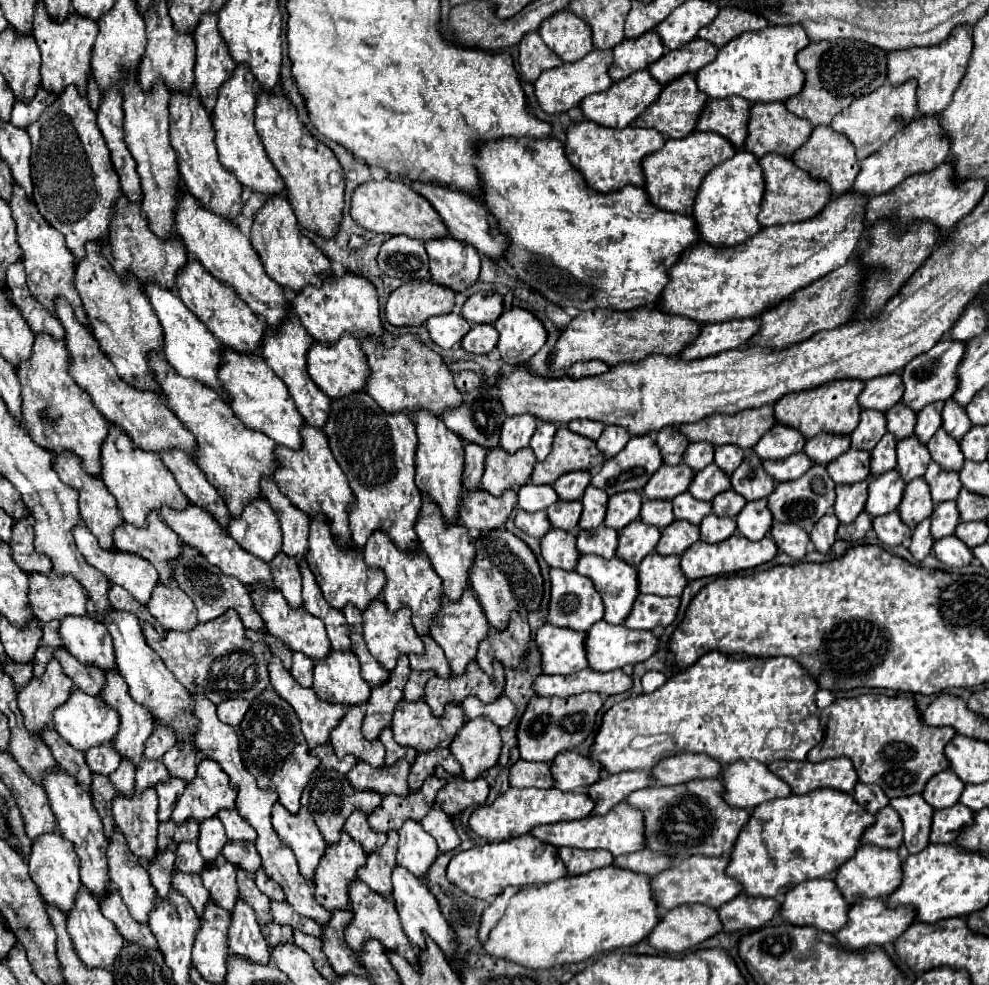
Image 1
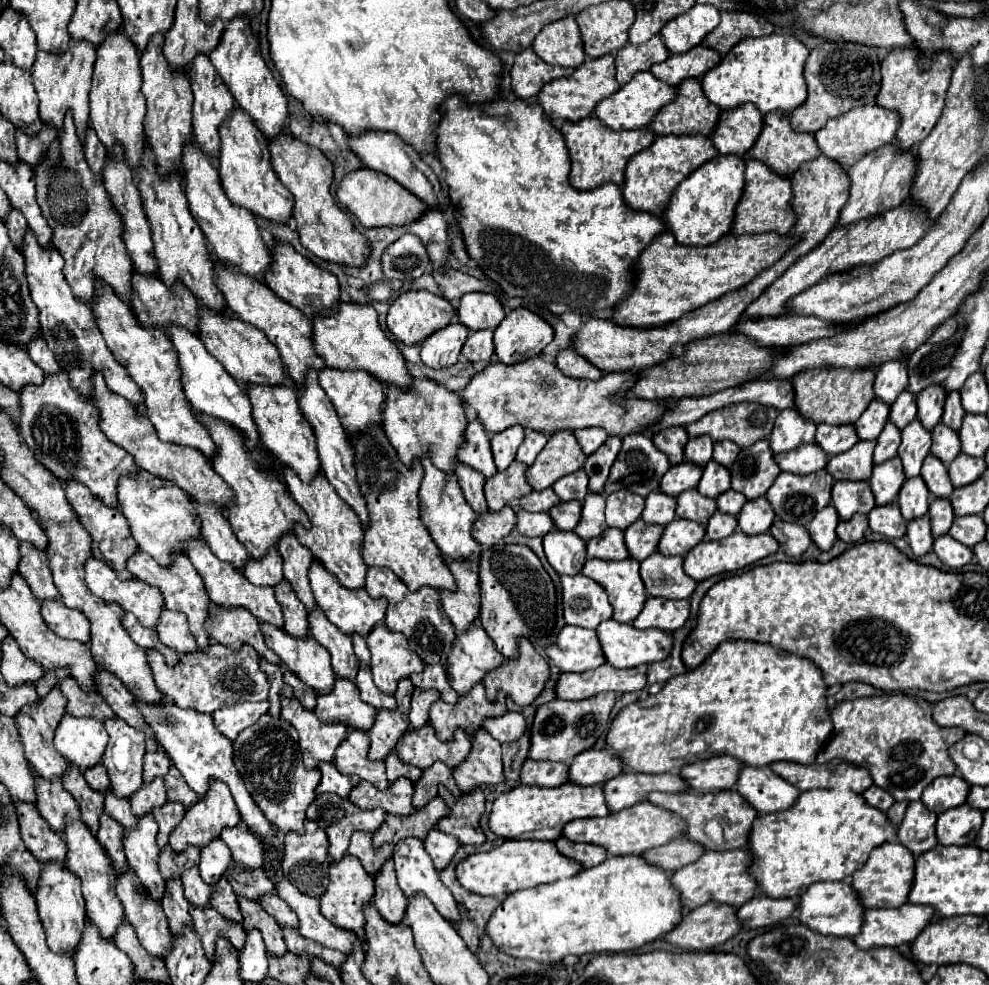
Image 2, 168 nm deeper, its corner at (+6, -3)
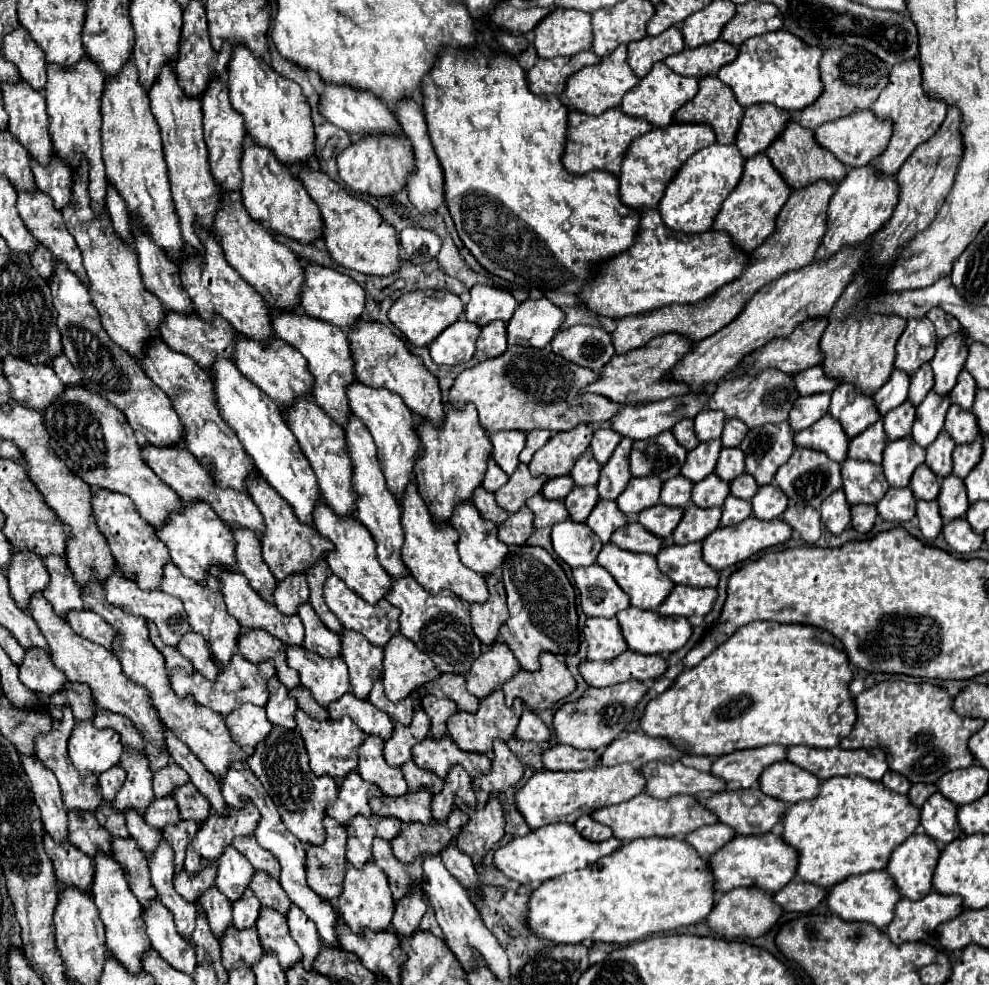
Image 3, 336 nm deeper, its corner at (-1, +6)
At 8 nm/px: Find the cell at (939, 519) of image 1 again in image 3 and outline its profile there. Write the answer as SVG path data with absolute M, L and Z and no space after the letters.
M947 476L941 482L941 492L937 496L939 500L939 512L945 522L965 516L969 502L967 502L967 490L963 488L963 480L957 476Z

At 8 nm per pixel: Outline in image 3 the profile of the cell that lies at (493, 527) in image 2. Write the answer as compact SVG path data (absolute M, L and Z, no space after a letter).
M523 506L519 512L509 514L509 520L497 526L497 538L505 544L525 544L527 538L533 532L533 516L527 506Z

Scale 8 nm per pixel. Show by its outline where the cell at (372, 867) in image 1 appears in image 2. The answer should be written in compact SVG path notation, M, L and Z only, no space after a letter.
M390 859L384 863L380 875L376 875L374 881L376 881L376 895L372 901L374 907L388 923L402 923L404 909L408 907L408 899L396 883L394 863Z

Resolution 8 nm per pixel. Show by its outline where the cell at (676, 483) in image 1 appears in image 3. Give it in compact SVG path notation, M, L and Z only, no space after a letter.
M719 440L699 444L695 450L691 450L687 454L687 460L685 460L683 468L681 468L681 476L685 476L691 482L699 482L705 476L709 476L715 470L719 450L721 450Z

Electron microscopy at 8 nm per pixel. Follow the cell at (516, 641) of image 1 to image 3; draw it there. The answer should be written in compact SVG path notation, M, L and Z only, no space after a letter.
M541 652L539 664L539 670L519 670L503 684L507 706L513 704L513 698L521 698L531 710L545 710L575 690L575 678L559 656Z

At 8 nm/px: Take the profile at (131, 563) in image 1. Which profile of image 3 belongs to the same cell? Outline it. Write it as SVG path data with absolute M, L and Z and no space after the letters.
M113 572L107 580L105 580L105 592L107 592L107 600L119 608L127 608L125 612L131 612L135 616L143 616L145 620L151 620L157 628L161 638L165 640L165 644L177 646L179 636L183 636L183 632L189 630L189 622L187 622L187 614L183 610L183 604L179 598L175 596L167 596L161 590L141 590L135 580L125 578L121 572Z

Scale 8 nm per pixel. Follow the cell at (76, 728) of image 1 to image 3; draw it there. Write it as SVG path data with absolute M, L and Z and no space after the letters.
M79 720L69 738L69 758L79 772L101 774L115 766L123 752L113 728L95 728L91 720Z

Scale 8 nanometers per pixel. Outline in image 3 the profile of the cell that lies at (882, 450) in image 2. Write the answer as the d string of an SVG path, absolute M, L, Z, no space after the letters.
M903 402L895 410L887 412L887 416L883 416L887 440L893 442L893 440L901 440L901 438L909 436L913 420L915 420L915 408L909 402Z

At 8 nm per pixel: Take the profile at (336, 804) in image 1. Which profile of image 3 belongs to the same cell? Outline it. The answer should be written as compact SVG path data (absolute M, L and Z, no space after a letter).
M377 814L371 816L353 816L347 824L347 846L345 858L351 866L361 868L367 860L371 860L371 842L375 836L383 836L385 840L393 840L401 828L401 820L383 818Z

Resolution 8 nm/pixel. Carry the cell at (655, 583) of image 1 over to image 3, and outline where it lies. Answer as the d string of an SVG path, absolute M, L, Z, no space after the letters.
M691 542L685 546L667 544L665 548L659 550L659 554L655 558L657 558L659 570L673 584L705 588L705 586L717 586L717 584L709 584L709 582L719 582L717 572L703 562L699 542Z

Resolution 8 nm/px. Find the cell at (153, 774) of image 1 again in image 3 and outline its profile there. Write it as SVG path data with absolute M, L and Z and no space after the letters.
M163 796L163 798L153 798L151 804L147 806L143 818L147 820L147 824L151 824L157 830L163 830L167 824L177 824L179 820L179 810L177 804L171 796Z

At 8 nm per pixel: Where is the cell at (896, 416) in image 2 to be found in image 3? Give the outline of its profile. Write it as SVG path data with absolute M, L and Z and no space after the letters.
M923 364L923 366L911 376L911 386L909 386L909 396L907 396L907 400L909 400L913 406L919 406L931 388L933 388L931 366L929 366L929 364Z

